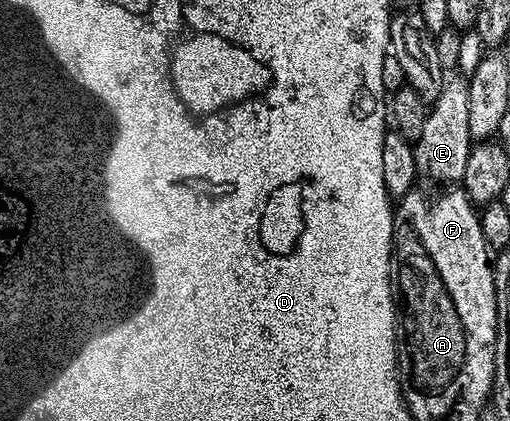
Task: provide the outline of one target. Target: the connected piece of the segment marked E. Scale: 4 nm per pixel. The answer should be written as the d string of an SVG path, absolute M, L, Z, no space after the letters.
M458 72L445 73L440 96L432 103L427 120L413 145L416 169L423 177L425 175L445 184L454 184L463 179L469 150L474 143L470 135L468 98L467 79Z

